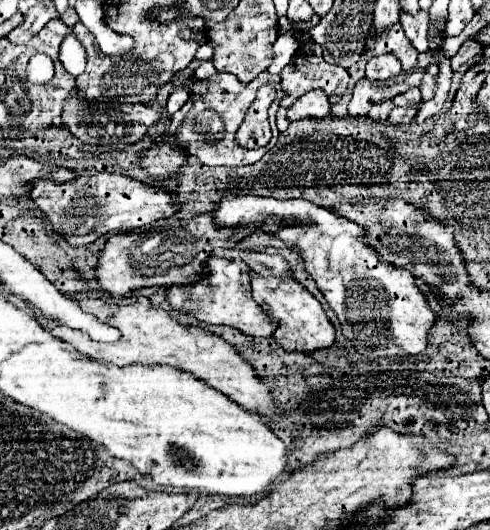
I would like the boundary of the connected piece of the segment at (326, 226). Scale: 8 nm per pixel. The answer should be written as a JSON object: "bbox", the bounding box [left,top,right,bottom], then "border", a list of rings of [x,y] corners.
{"bbox":[212,194,436,360],"border":[[[226,194],[218,210],[212,212],[218,226],[238,226],[240,222],[260,226],[268,216],[298,220],[296,226],[286,226],[274,236],[300,250],[306,262],[306,272],[314,278],[330,308],[336,312],[342,334],[358,354],[376,360],[424,352],[428,330],[436,322],[436,314],[426,304],[426,298],[416,286],[416,278],[408,270],[386,266],[386,262],[380,262],[378,254],[362,242],[362,228],[356,222],[306,200],[232,194]]]}

